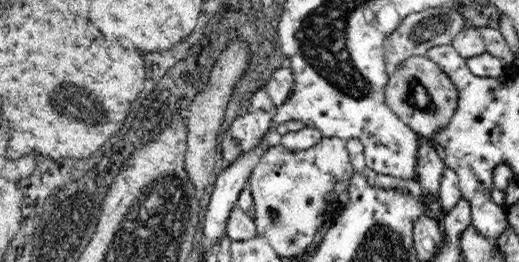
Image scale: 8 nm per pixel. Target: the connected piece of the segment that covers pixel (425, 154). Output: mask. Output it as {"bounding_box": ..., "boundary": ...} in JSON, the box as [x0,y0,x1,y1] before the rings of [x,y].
{"bounding_box":[415,134,446,196],"boundary":[[[417,134],[417,138],[419,138],[419,151],[417,151],[417,178],[415,179],[423,190],[427,190],[429,194],[433,196],[438,195],[438,191],[440,190],[440,183],[443,171],[446,169],[446,165],[444,161],[439,157],[439,154],[436,152],[436,149],[432,146],[431,141],[425,137],[420,137]]]}

